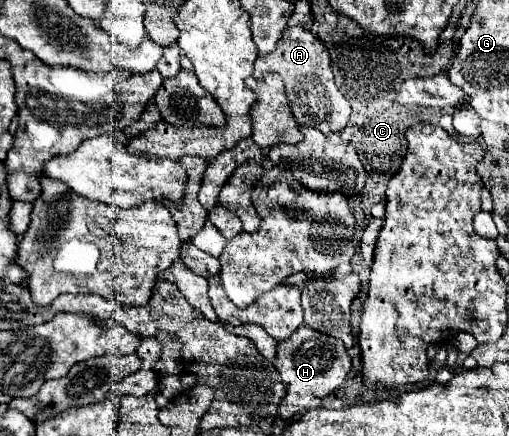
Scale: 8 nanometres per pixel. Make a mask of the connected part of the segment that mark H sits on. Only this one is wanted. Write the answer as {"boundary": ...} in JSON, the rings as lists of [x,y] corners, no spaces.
{"boundary":[[[300,325],[286,341],[278,343],[278,355],[276,355],[274,367],[278,369],[286,385],[286,395],[282,403],[278,405],[280,417],[292,419],[296,413],[308,409],[310,399],[314,397],[322,399],[334,393],[336,389],[340,389],[346,375],[350,373],[350,357],[342,341],[322,335],[320,331],[314,331],[312,327]]]}

